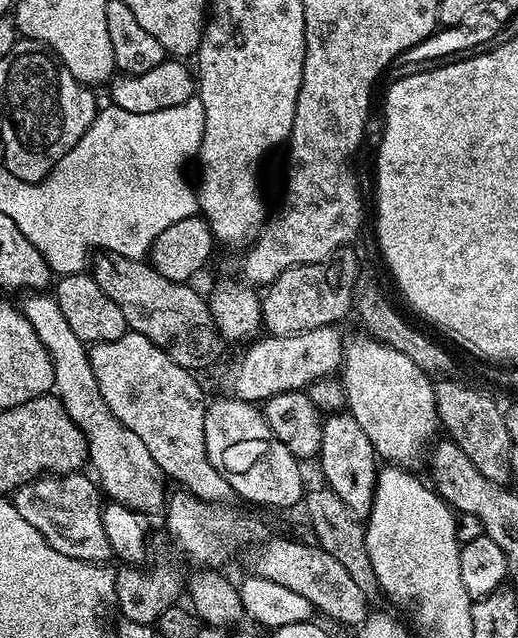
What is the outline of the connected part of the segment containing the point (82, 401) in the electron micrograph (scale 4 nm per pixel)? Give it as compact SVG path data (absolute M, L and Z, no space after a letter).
M29 292L19 302L19 309L25 315L31 328L39 336L39 340L51 356L53 365L53 390L55 397L61 401L71 420L83 432L89 444L88 465L93 465L92 473L99 483L100 489L112 501L123 504L137 511L142 516L160 515L167 505L165 485L167 479L159 464L147 452L147 444L121 423L107 408L107 400L103 400L103 392L99 392L99 384L95 380L95 372L89 363L89 351L86 343L71 332L71 324L63 312L59 312L56 297L45 292Z

